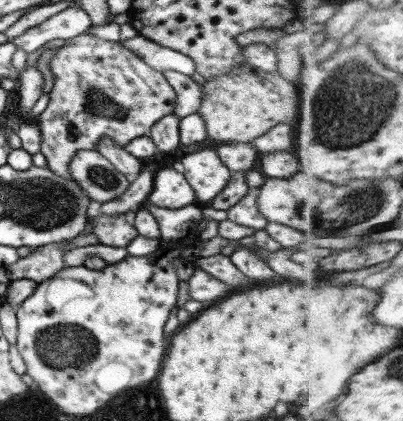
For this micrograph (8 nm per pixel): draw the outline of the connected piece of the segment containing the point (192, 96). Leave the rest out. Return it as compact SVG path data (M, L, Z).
M167 70L163 74L176 94L176 106L173 114L181 119L197 112L204 96L201 91L202 85L178 71Z

